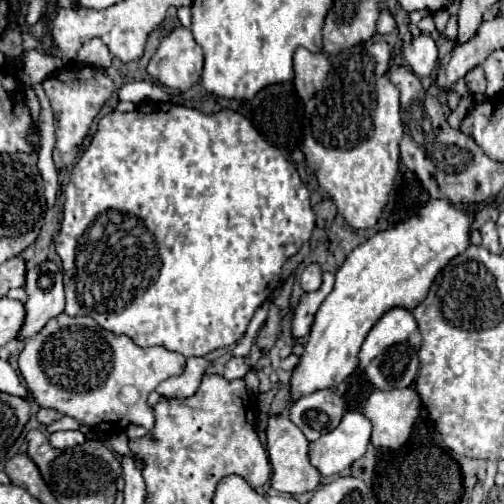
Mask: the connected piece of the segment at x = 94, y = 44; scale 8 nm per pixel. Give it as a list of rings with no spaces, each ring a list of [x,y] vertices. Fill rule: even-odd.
[[[92,38],[88,44],[80,48],[78,62],[84,66],[92,66],[96,70],[104,70],[112,64],[112,56],[100,38]]]

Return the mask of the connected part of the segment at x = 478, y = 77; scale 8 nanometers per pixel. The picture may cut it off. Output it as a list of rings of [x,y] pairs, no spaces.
[[[480,66],[472,68],[472,70],[464,76],[464,80],[466,80],[468,90],[472,90],[472,92],[478,94],[478,96],[484,94],[484,90],[486,90],[486,80],[484,80],[484,72],[482,72]]]

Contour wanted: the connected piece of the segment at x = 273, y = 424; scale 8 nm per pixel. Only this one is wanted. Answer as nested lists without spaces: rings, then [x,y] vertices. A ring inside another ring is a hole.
[[[272,414],[266,424],[266,450],[268,458],[272,464],[272,474],[274,474],[274,488],[284,494],[304,494],[316,490],[320,484],[320,472],[312,468],[310,458],[308,458],[308,440],[304,438],[302,430],[290,422],[288,416]]]

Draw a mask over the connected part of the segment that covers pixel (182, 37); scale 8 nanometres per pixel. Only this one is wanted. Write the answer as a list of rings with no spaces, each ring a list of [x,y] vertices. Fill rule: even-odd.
[[[178,26],[160,40],[146,72],[162,86],[184,92],[200,80],[202,64],[202,48],[194,42],[192,32]]]

